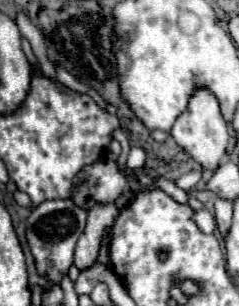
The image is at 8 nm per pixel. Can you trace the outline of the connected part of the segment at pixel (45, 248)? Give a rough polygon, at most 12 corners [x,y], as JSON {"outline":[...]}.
{"outline":[[47,200],[27,218],[37,270],[59,282],[87,210]]}

